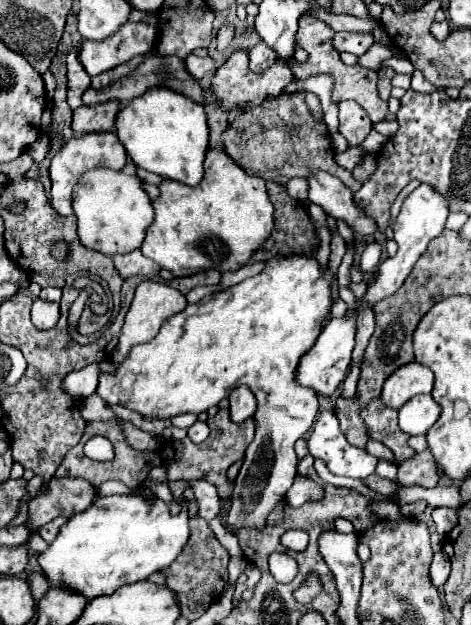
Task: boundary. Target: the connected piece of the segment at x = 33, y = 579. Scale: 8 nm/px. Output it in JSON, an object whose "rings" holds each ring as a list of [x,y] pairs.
{"rings":[[[32,573],[32,575],[28,577],[28,583],[32,585],[32,593],[36,595],[36,603],[38,603],[38,599],[42,599],[42,595],[44,595],[44,591],[48,589],[48,581],[46,581],[44,577],[40,577],[40,575],[36,575],[36,573]]]}

